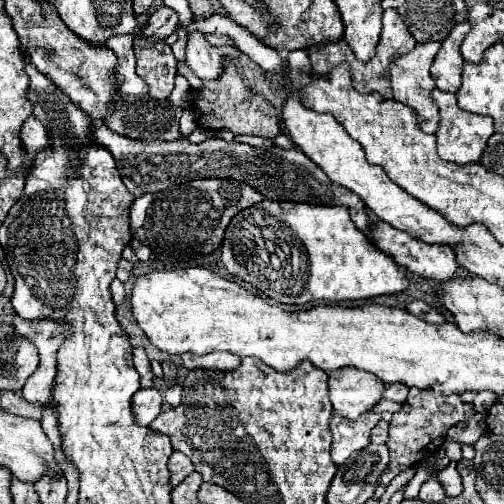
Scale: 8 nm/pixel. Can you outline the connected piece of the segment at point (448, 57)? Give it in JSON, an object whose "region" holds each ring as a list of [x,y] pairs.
{"region":[[[460,22],[450,32],[450,36],[442,42],[440,52],[434,58],[432,78],[434,78],[436,86],[446,92],[458,92],[458,88],[462,86],[464,58],[460,54],[460,46],[468,32],[470,32],[470,22]]]}

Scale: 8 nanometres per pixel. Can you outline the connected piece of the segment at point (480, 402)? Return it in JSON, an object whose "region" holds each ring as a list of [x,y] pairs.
{"region":[[[478,392],[476,400],[474,400],[472,404],[474,404],[476,412],[488,412],[490,406],[496,402],[496,398],[498,398],[498,396],[496,396],[494,392]]]}

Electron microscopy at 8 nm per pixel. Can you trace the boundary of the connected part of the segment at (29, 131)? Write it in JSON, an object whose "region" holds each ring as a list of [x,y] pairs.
{"region":[[[30,118],[24,122],[24,128],[22,128],[22,144],[26,146],[26,150],[30,150],[30,154],[38,154],[38,150],[46,150],[50,146],[50,132],[46,130],[46,126],[36,120],[36,118]]]}

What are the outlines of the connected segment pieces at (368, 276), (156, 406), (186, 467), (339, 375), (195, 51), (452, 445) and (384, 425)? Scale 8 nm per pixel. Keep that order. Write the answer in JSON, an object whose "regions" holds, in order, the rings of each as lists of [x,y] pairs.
{"regions":[[[[264,200],[242,212],[238,212],[222,240],[224,268],[264,292],[268,298],[280,304],[308,304],[308,302],[342,302],[356,298],[374,298],[382,294],[396,294],[408,288],[406,276],[398,264],[378,250],[356,226],[350,222],[346,206],[322,206],[306,202],[282,202]]],[[[156,388],[138,390],[132,398],[132,414],[138,426],[150,426],[150,422],[160,414],[162,396]]],[[[172,454],[168,460],[170,470],[170,488],[176,488],[188,474],[194,472],[194,466],[186,454]]],[[[346,368],[346,370],[334,370],[334,374],[328,376],[330,376],[328,378],[330,400],[334,412],[350,420],[356,420],[360,414],[372,410],[382,400],[386,388],[382,380],[364,370]]],[[[200,30],[188,32],[188,42],[186,42],[186,64],[192,68],[192,72],[198,78],[204,80],[214,80],[222,72],[220,60],[222,56],[239,57],[242,52],[238,52],[232,46],[210,46],[206,40],[206,34]]],[[[446,438],[446,442],[444,442],[444,448],[446,448],[446,456],[450,458],[450,460],[454,460],[454,462],[460,462],[460,454],[462,454],[462,444],[458,444],[456,440],[452,442],[452,438]]],[[[380,420],[372,430],[372,444],[384,444],[388,440],[388,422]]]]}

